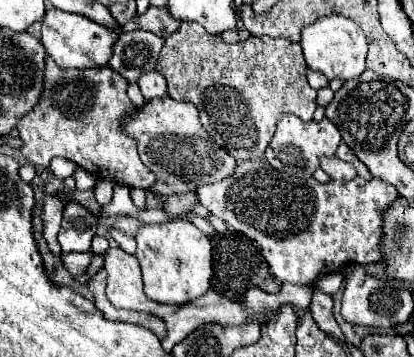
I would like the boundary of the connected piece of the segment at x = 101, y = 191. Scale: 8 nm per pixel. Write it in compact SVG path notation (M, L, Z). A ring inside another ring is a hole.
M96 180L94 188L92 188L100 206L104 206L104 204L108 204L112 200L112 188L104 186L104 182L112 182L112 180Z

